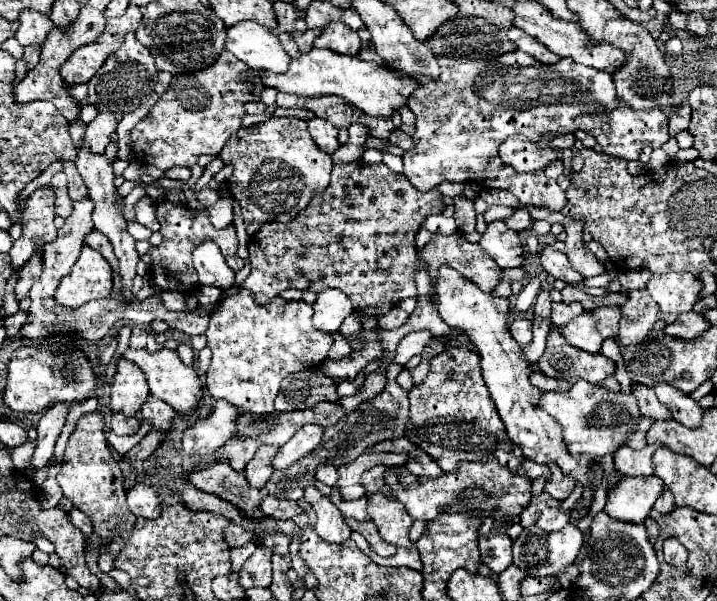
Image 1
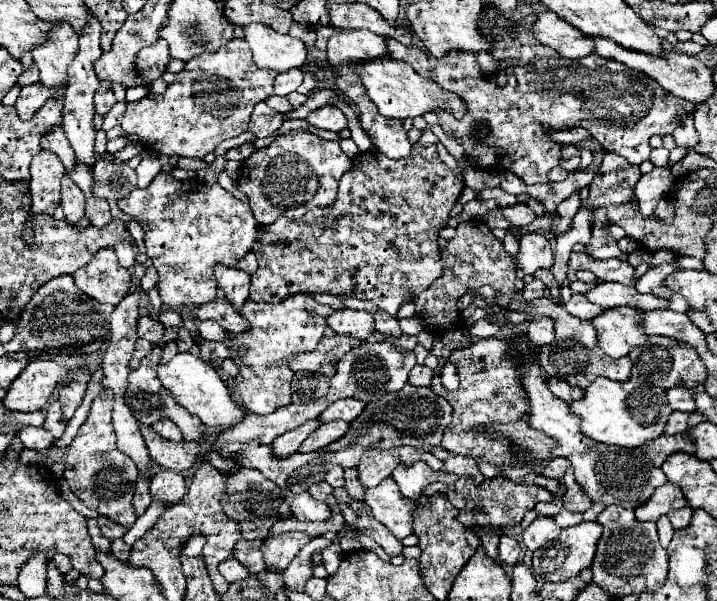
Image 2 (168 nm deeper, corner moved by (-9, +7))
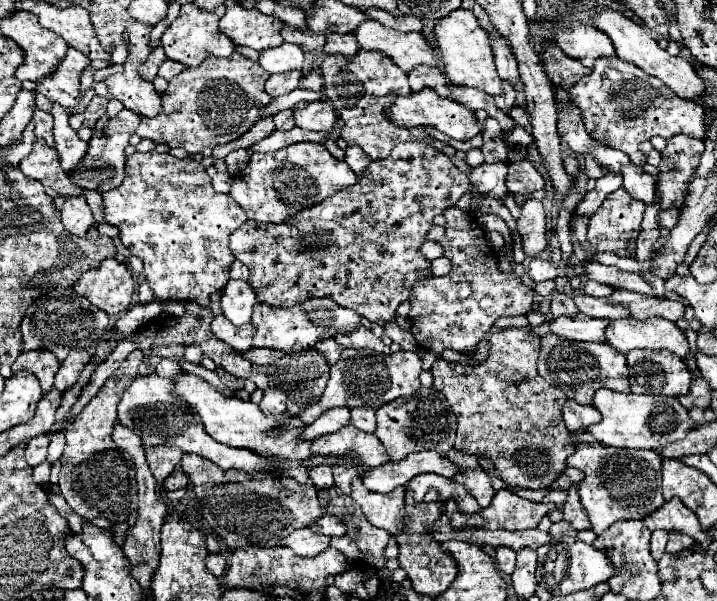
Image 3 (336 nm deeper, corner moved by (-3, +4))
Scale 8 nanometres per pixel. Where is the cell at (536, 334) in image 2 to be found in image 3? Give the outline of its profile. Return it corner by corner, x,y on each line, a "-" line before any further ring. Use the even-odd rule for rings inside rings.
558,316
548,322
552,334
568,340
586,340
586,342
604,342
606,320
596,320
588,316

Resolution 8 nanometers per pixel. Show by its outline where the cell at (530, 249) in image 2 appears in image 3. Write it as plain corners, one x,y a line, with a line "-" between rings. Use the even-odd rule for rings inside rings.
534,256
528,264
528,274
530,278
538,284
538,282
544,282
544,280
554,280
558,276
554,264
550,260
542,260
540,256

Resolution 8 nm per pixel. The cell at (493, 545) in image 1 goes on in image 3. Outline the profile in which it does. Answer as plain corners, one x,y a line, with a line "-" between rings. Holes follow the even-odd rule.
498,546
496,548
496,564
504,574
512,574
514,572
514,564
516,564
516,552
512,548

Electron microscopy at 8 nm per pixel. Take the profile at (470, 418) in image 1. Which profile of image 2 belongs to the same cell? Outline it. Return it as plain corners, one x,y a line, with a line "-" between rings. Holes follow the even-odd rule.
490,337
472,343
468,349
452,351
448,361
458,369
460,389
444,389
438,373
430,389
446,397
454,407
454,421
442,439
444,449
474,457
486,479
508,477
516,483
532,485
552,459
550,449
558,445
554,445
546,433
530,429
526,421
526,417
530,417
530,405
526,405
526,393
522,393
522,385
518,385
518,369
514,369
514,361
506,357
506,345
510,345
510,341

